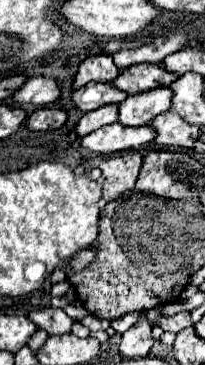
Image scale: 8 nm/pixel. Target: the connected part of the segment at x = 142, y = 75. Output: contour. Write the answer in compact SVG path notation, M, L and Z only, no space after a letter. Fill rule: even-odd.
M135 64L123 70L119 78L113 80L113 84L127 94L139 94L139 92L147 92L159 86L171 86L171 82L175 80L177 76L173 72L167 72L163 66Z

